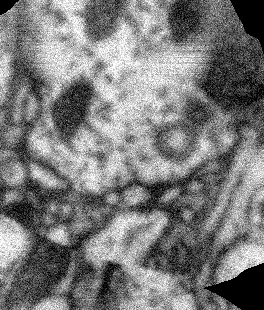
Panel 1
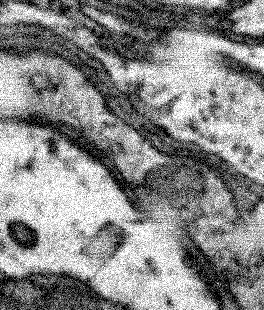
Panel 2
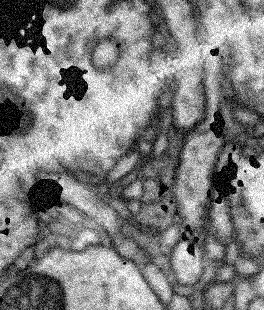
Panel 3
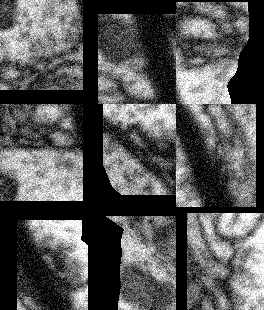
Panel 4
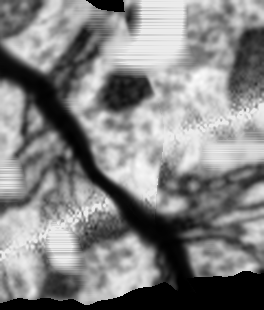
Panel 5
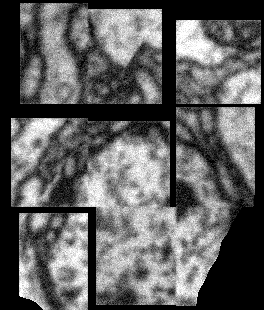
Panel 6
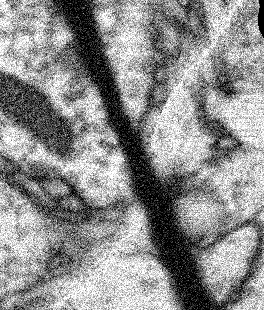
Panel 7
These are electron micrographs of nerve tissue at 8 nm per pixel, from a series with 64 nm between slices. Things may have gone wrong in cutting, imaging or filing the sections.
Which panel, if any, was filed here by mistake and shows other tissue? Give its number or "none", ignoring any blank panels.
2

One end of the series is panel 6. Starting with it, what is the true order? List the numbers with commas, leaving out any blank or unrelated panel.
6, 3, 5, 7, 4, 1

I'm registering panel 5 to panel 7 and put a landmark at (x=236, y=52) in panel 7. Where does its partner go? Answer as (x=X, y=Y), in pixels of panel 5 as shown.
(x=203, y=251)

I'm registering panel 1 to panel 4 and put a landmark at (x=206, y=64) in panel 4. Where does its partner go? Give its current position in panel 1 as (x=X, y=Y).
(x=189, y=296)

